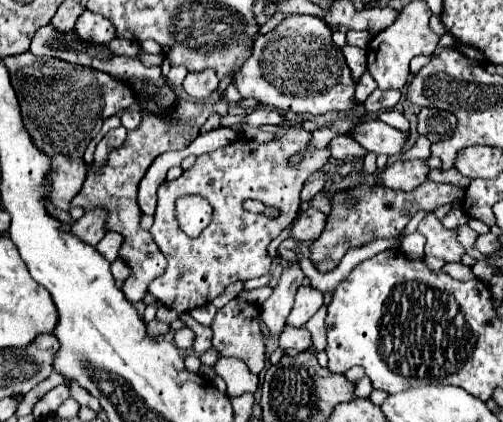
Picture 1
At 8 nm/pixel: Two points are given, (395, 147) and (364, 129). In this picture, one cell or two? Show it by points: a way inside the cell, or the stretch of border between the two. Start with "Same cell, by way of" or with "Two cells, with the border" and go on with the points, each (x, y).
Same cell, by way of (390, 136)

